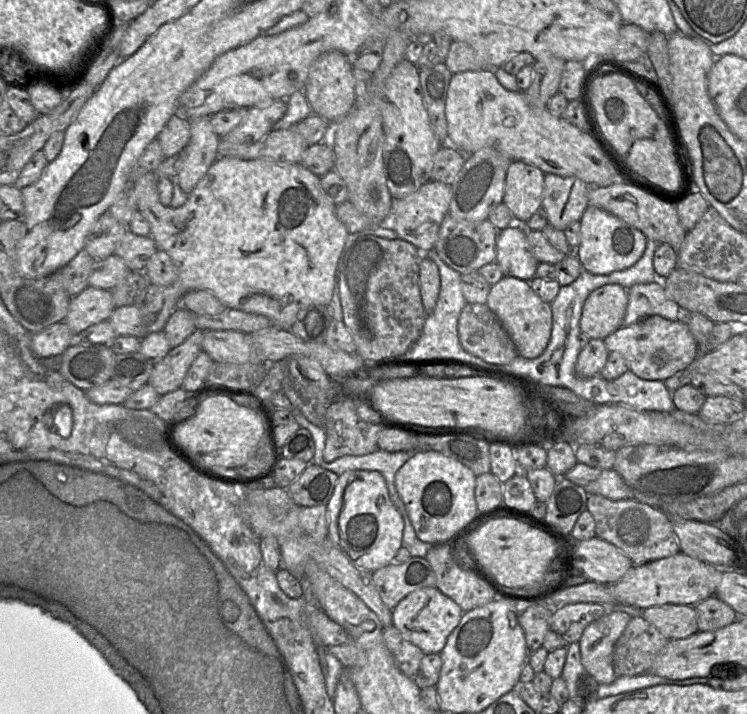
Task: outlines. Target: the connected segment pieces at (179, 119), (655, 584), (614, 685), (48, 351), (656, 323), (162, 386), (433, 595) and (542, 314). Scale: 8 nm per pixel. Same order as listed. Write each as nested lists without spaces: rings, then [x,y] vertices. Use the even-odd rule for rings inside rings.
[[[174,114],[166,122],[156,139],[165,158],[181,153],[190,140],[190,121],[181,115]]]
[[[682,552],[652,561],[640,566],[632,566],[624,576],[613,584],[613,596],[617,604],[647,609],[669,604],[695,606],[716,595],[721,569],[692,558]]]
[[[641,674],[637,676],[618,676],[610,684],[599,684],[597,695],[599,698],[615,696],[625,692],[633,692],[656,685],[686,686],[692,684],[707,684],[708,677],[688,678],[683,680],[672,680],[653,674]]]
[[[58,322],[31,335],[31,350],[38,358],[62,355],[77,336],[64,322]]]
[[[659,315],[649,316],[629,326],[618,328],[603,341],[609,352],[619,352],[626,360],[628,369],[644,380],[665,381],[673,375],[688,369],[699,355],[698,344],[683,318],[671,321]]]
[[[195,329],[183,343],[172,348],[162,360],[153,364],[148,384],[160,396],[181,388],[192,362],[203,351],[203,336],[203,330]]]
[[[423,587],[409,593],[392,610],[392,625],[427,654],[440,654],[450,633],[457,627],[463,610],[437,587]]]
[[[504,276],[491,286],[486,305],[495,314],[515,345],[518,356],[534,359],[547,347],[552,328],[552,310],[530,287],[528,281]]]

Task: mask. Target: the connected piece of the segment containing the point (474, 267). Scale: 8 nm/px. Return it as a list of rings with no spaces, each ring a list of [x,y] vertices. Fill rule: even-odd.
[[[447,213],[440,225],[434,250],[450,268],[461,275],[468,274],[478,271],[486,264],[495,262],[498,232],[488,219],[479,222],[468,222],[455,219]]]

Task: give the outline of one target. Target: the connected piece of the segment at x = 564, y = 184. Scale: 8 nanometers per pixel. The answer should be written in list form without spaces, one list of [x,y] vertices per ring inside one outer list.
[[[545,173],[543,179],[543,198],[541,206],[547,213],[548,224],[564,231],[572,222],[579,221],[589,206],[590,186],[575,176],[559,176]]]

